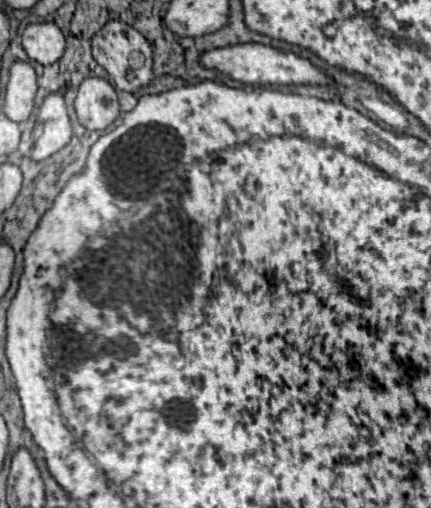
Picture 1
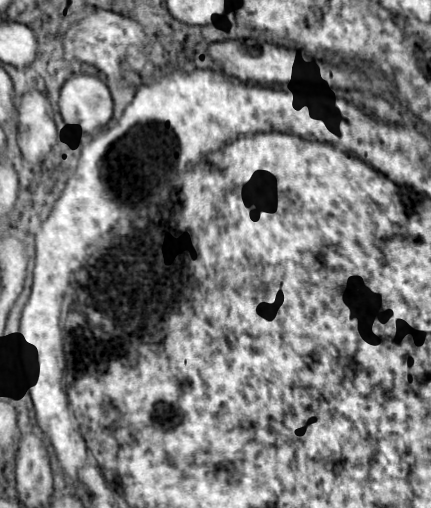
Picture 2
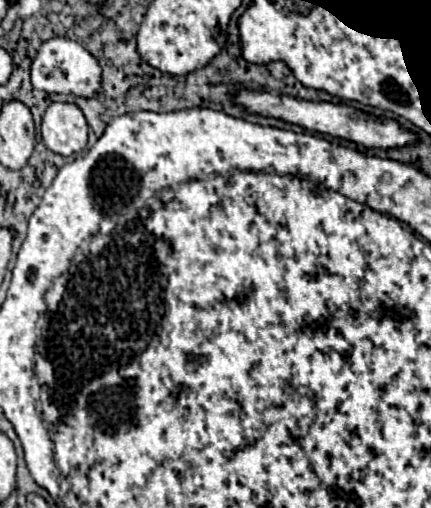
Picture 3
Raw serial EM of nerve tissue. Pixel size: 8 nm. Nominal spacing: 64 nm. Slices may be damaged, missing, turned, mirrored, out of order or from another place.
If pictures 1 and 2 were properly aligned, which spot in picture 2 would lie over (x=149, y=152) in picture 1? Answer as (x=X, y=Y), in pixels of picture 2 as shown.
(x=146, y=159)

